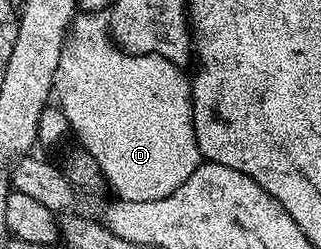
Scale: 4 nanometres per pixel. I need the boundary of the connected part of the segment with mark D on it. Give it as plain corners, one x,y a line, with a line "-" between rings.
83,16
76,17
71,24
71,29
67,31
67,38
63,41
61,48
61,60
57,60
57,72
55,73
54,97
57,99
57,105
60,110
65,112
67,124
70,133
79,137
82,149
99,166
99,173
115,189
114,197
124,202
140,202
141,200
157,200
161,196
169,196
169,192
177,192
189,176
198,168
201,155
199,145
195,139
195,129
193,128
193,108
191,107
191,82
183,75
184,71
180,67
174,66
167,58
162,58
160,54
128,54
126,50
120,50
116,47
114,41
109,37
108,31
103,30
91,20

